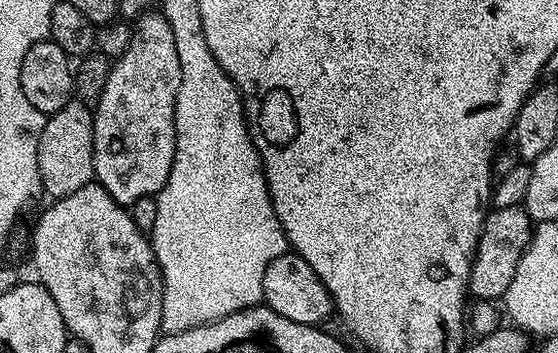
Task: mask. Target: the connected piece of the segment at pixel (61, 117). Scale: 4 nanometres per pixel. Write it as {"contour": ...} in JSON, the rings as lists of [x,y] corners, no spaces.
{"contour":[[[73,99],[45,120],[38,145],[38,165],[41,188],[45,194],[50,195],[49,198],[64,198],[66,195],[74,194],[79,188],[91,184],[95,173],[93,171],[93,112],[89,106]]]}

